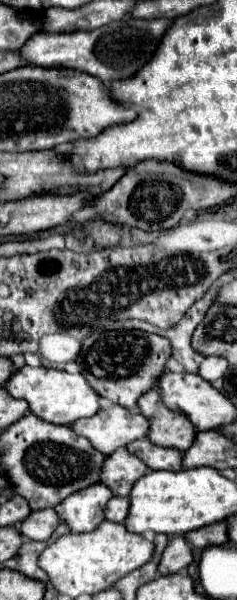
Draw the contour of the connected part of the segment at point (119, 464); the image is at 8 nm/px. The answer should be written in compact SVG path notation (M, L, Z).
M120 448L104 460L100 484L108 486L114 496L128 496L134 482L146 472L148 466L144 466L134 454L128 454L126 448Z

